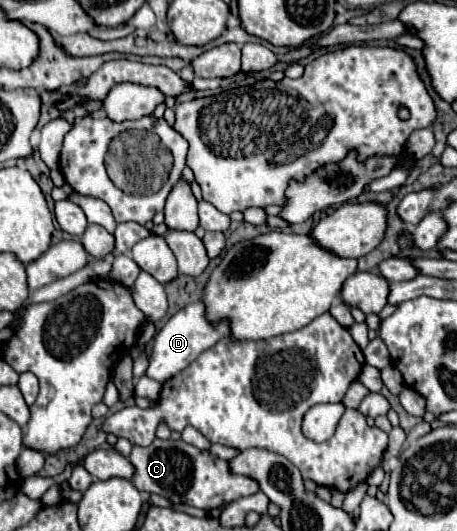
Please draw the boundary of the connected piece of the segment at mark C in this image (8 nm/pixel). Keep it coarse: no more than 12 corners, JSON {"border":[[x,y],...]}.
{"border":[[183,439],[133,447],[131,483],[207,509],[259,491]]}

